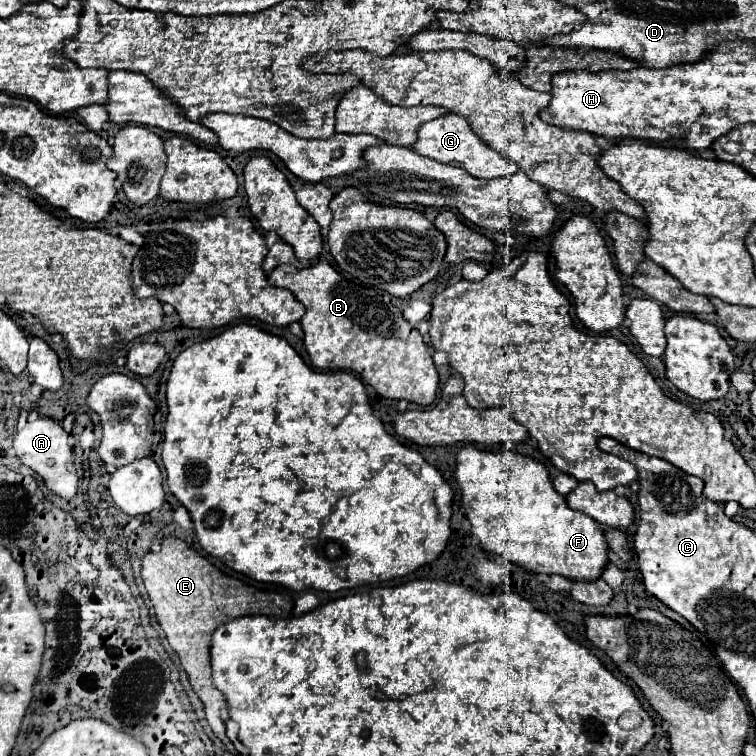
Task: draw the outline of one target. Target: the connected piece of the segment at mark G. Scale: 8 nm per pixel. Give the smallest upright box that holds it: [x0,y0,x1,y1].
[412,114,520,180]

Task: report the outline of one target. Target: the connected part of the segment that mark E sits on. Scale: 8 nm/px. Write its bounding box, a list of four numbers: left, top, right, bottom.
[140,538,294,752]

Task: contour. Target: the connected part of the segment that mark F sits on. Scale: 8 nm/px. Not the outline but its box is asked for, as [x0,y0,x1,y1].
[454,444,608,580]

